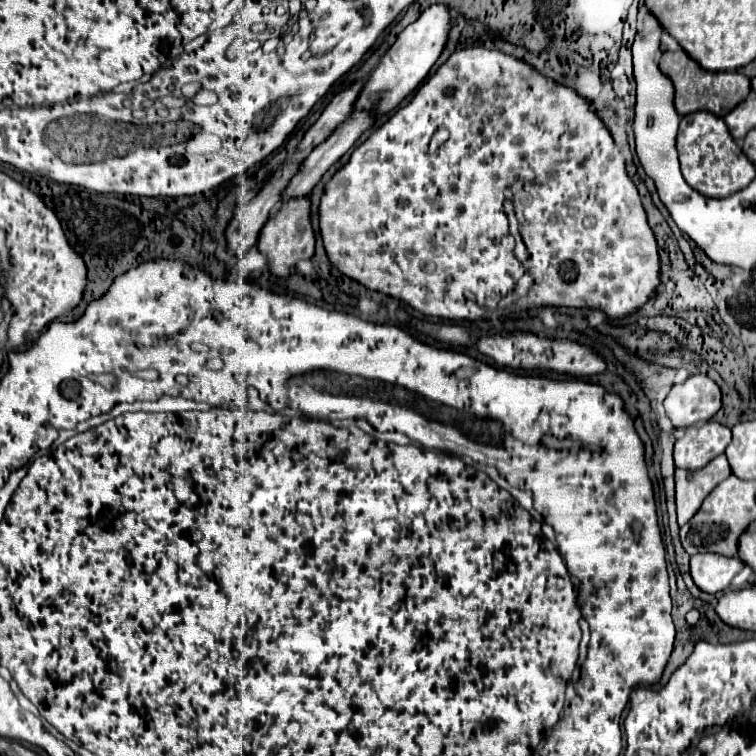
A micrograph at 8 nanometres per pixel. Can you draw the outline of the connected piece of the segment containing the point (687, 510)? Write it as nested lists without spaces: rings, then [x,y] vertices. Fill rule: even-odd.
[[[718,455],[706,467],[698,471],[676,469],[676,507],[678,507],[678,525],[684,525],[700,509],[706,495],[730,475],[730,465],[726,455]]]

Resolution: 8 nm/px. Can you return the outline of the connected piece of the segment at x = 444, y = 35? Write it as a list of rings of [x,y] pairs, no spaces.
[[[446,3],[426,7],[422,15],[398,35],[396,43],[388,49],[378,67],[372,71],[368,83],[362,89],[362,95],[358,97],[358,105],[362,109],[374,109],[378,115],[392,111],[410,91],[414,91],[424,81],[432,65],[438,61],[442,49],[446,47],[450,29],[452,19],[450,19],[450,7]]]

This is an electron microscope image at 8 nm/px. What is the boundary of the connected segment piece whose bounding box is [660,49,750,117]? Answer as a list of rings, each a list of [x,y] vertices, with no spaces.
[[[666,51],[660,59],[660,71],[670,77],[676,89],[674,107],[678,115],[688,115],[694,111],[710,111],[718,117],[726,117],[738,103],[742,103],[750,93],[750,79],[742,73],[714,73],[704,71],[694,59],[686,55],[686,51]]]

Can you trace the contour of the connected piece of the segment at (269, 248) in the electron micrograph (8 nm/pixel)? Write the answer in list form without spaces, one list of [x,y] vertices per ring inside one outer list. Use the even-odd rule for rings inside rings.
[[[294,199],[290,203],[282,203],[272,219],[262,227],[258,239],[258,251],[268,261],[268,271],[276,277],[290,277],[296,263],[302,259],[312,259],[314,255],[314,231],[310,225],[310,199]]]

